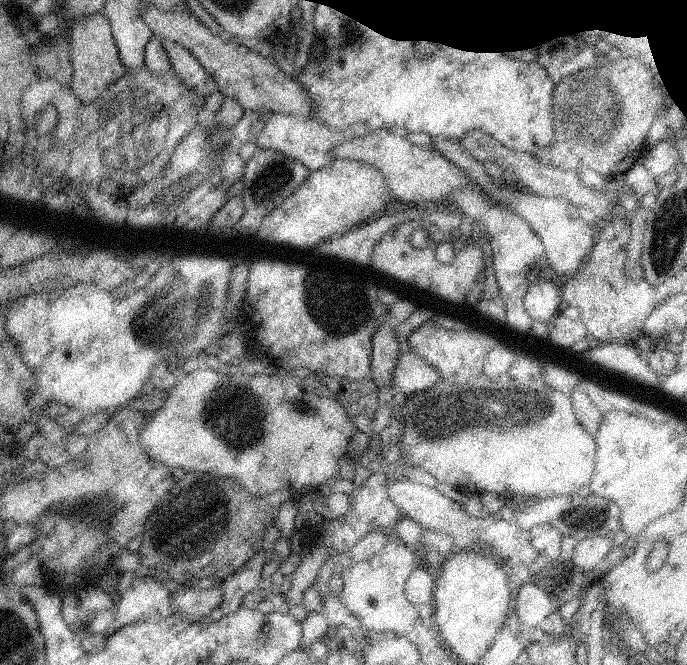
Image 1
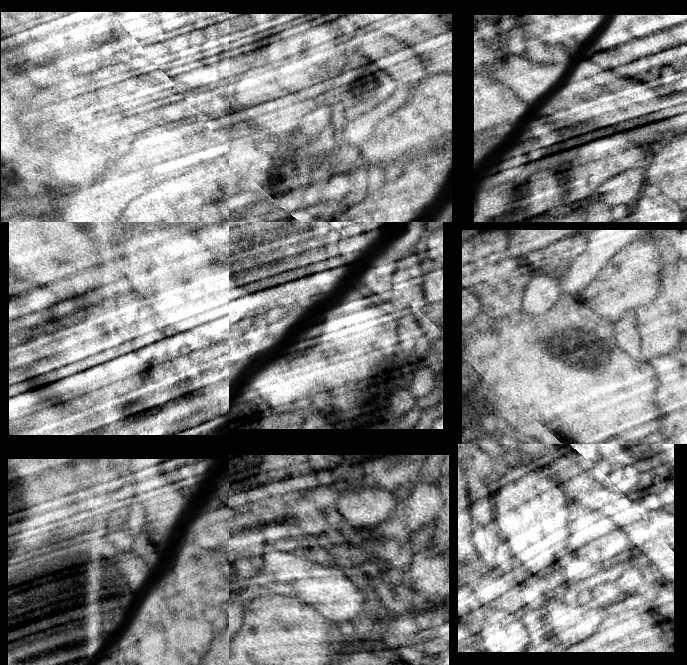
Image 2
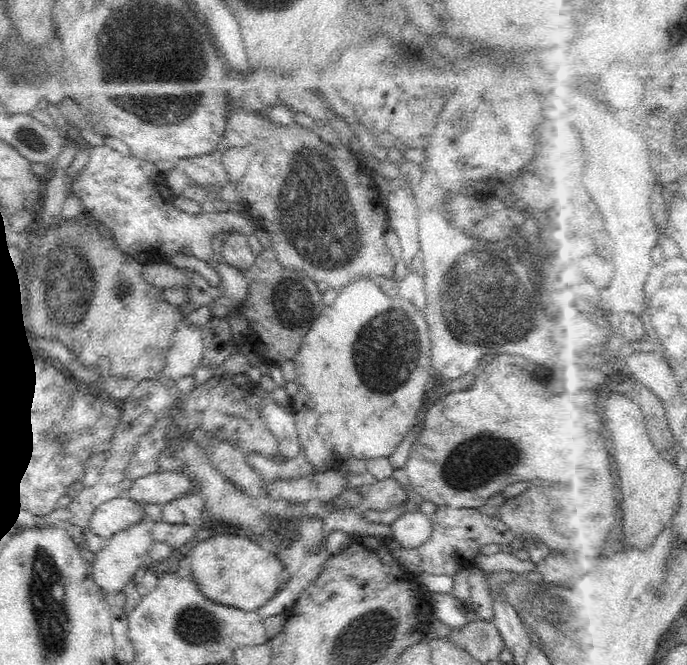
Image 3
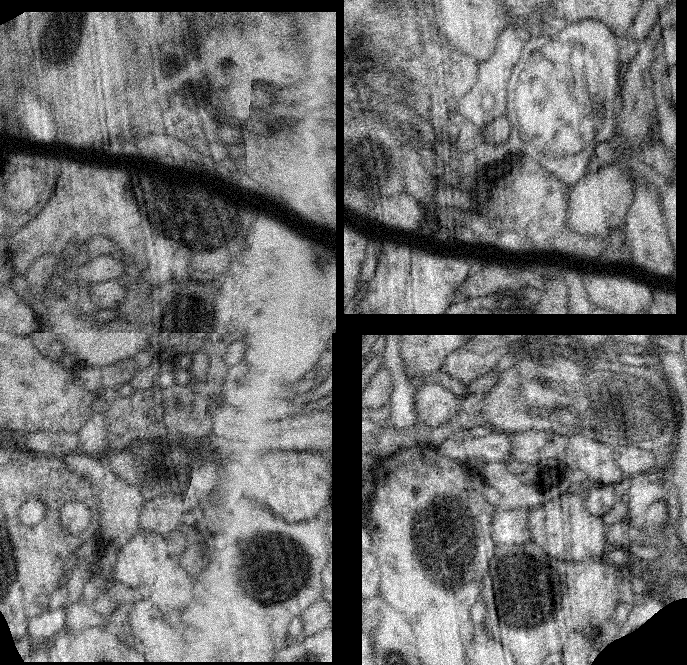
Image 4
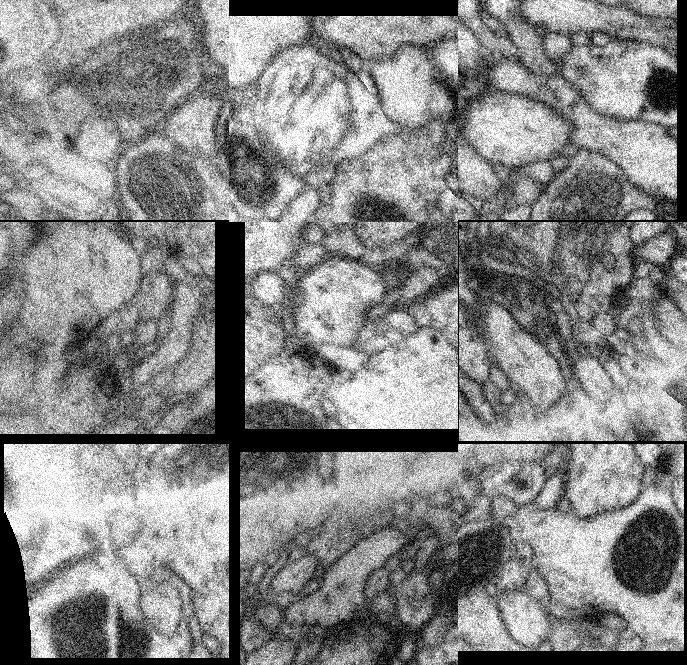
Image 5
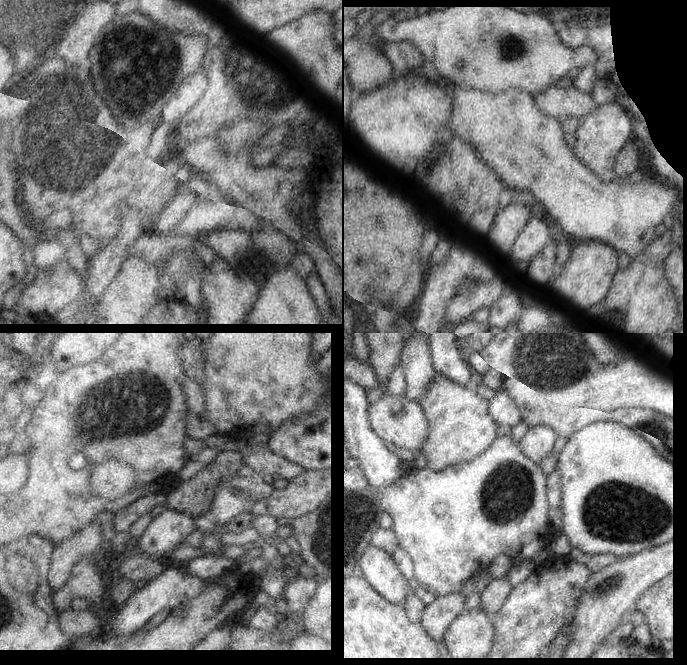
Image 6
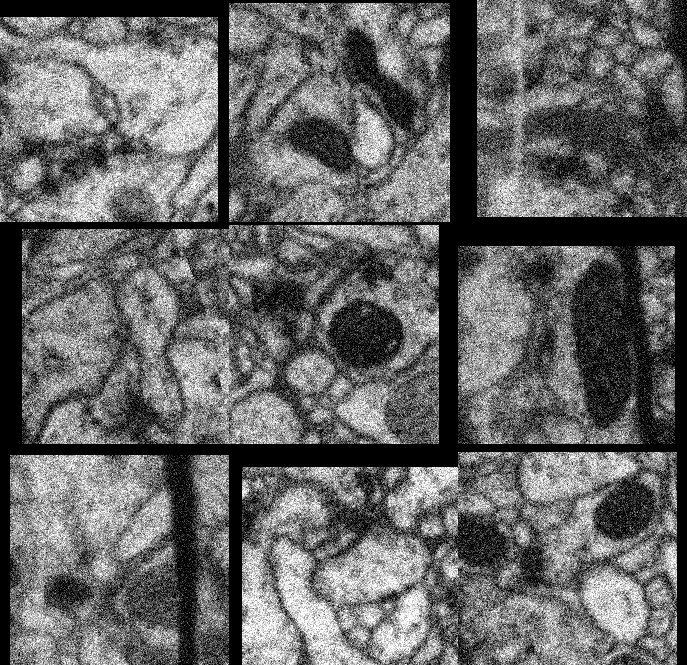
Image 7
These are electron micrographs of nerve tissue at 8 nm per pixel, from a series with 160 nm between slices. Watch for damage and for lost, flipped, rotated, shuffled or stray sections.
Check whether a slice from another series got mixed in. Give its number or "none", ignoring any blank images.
none

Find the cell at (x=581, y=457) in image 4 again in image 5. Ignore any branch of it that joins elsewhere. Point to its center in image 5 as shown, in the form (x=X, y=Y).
(x=664, y=249)

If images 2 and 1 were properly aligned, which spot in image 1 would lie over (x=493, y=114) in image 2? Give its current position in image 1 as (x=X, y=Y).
(x=374, y=198)

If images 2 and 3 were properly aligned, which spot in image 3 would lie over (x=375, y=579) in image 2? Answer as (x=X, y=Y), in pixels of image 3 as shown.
(x=197, y=401)

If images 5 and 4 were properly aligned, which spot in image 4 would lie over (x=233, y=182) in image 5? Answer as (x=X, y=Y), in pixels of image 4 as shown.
(x=482, y=56)

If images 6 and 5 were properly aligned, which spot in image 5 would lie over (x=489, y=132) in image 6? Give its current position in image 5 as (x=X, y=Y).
(x=632, y=154)

